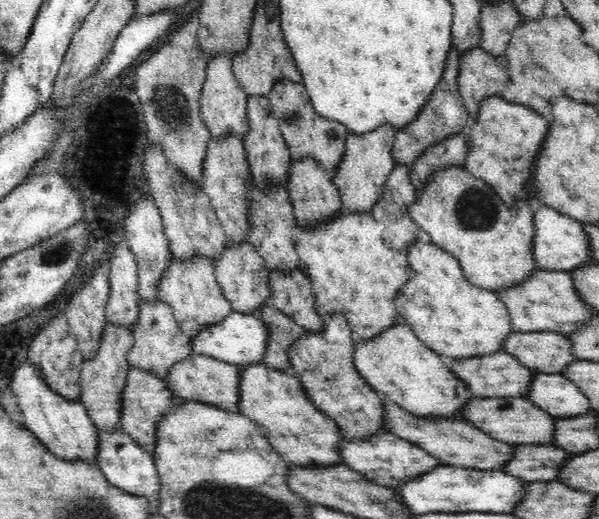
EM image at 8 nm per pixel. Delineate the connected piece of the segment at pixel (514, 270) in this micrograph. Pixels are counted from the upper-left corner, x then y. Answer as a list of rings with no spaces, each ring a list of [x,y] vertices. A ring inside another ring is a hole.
[[[446,166],[430,176],[407,212],[426,239],[459,261],[469,282],[496,292],[539,269],[532,251],[534,208],[523,199],[510,208],[484,180],[471,176],[461,166]]]

